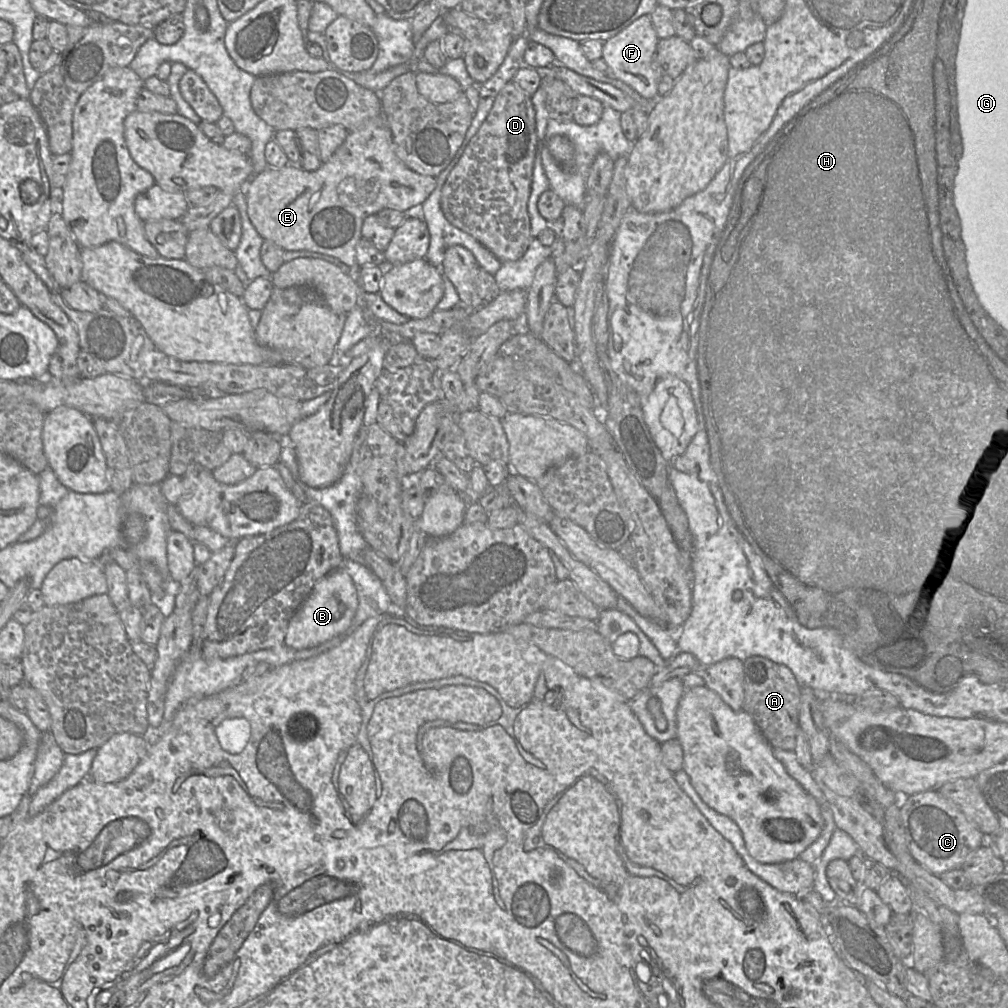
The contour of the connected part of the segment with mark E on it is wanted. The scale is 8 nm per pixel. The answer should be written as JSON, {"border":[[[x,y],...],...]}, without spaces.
{"border":[[[382,113],[375,118],[369,120],[363,126],[355,129],[348,133],[345,141],[341,146],[334,152],[331,158],[323,163],[317,170],[306,171],[302,169],[299,165],[291,164],[281,168],[266,168],[261,173],[252,176],[246,181],[244,187],[239,191],[243,193],[246,203],[246,213],[251,221],[252,225],[259,233],[259,235],[265,241],[271,241],[276,245],[280,246],[285,251],[299,251],[307,250],[312,252],[318,252],[334,258],[339,259],[341,262],[345,263],[350,267],[352,271],[352,276],[356,282],[358,282],[359,271],[361,269],[360,265],[356,262],[356,245],[362,239],[361,229],[364,220],[370,215],[376,215],[382,209],[395,209],[406,214],[407,217],[419,216],[420,205],[428,198],[428,196],[433,192],[437,185],[436,177],[424,176],[414,172],[409,169],[395,154],[394,144],[391,130],[389,129],[385,118]]]}

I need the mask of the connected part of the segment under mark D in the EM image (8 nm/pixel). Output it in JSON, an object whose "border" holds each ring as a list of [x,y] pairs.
{"border":[[[509,81],[498,93],[487,118],[468,143],[442,188],[440,204],[445,218],[453,226],[475,238],[501,263],[520,259],[532,241],[528,200],[540,144],[543,143],[537,134],[532,98],[513,81]]]}

